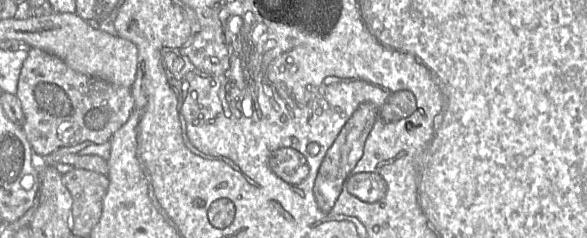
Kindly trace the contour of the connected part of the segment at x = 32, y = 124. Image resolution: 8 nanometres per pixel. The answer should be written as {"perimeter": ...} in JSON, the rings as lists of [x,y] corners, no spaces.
{"perimeter":[[[35,47],[29,49],[22,65],[16,96],[24,113],[21,128],[37,158],[84,141],[106,143],[129,119],[134,106],[131,88],[77,72],[59,57]]]}

